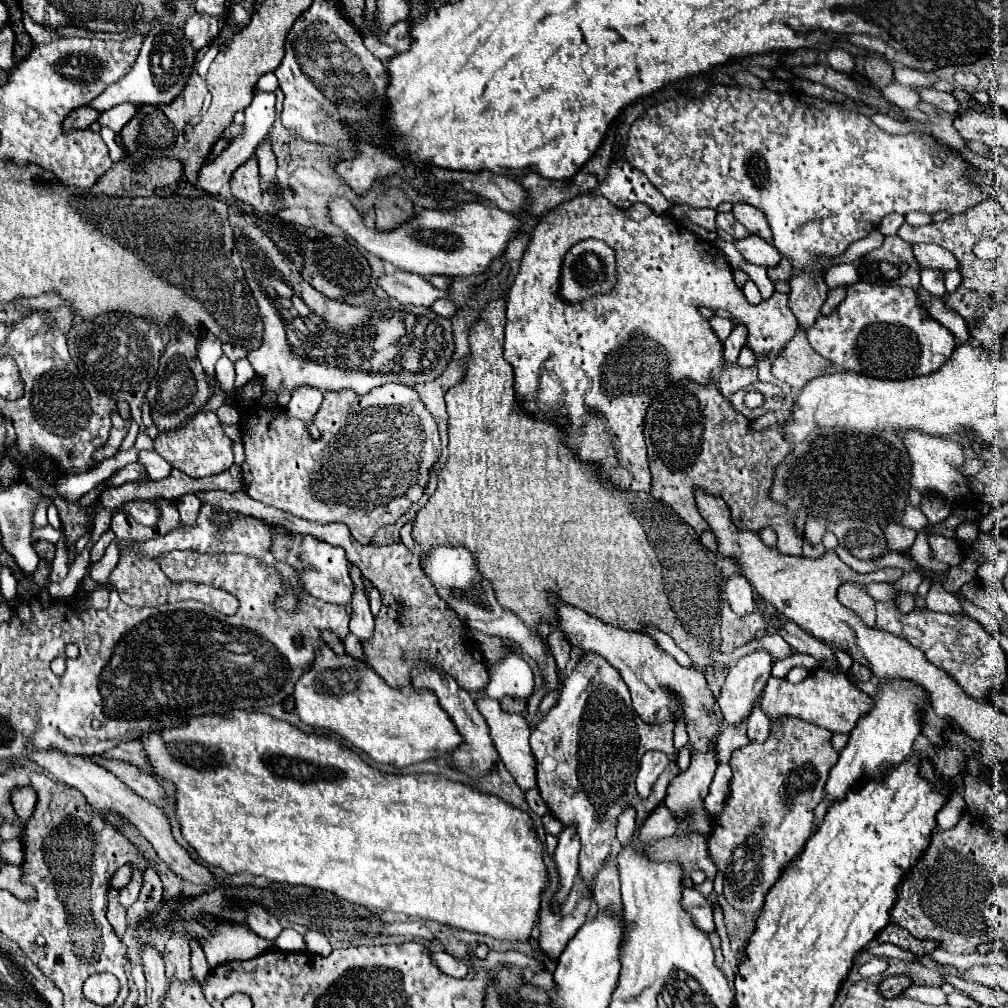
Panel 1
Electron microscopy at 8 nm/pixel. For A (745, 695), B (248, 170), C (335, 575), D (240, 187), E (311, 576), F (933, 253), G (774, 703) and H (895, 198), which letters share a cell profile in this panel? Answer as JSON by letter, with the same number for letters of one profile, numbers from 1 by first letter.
{"A":1,"B":2,"C":3,"D":2,"E":3,"F":4,"G":5,"H":6}

